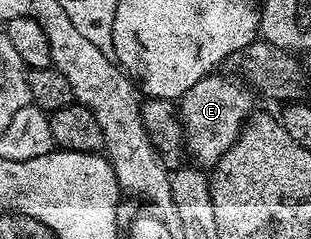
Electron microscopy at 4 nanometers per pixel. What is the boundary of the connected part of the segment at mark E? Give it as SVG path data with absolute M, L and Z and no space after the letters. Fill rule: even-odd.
M214 72L208 74L195 88L179 99L181 127L185 129L185 153L188 161L197 168L212 168L235 144L245 128L247 119L254 113L254 91L243 82Z

